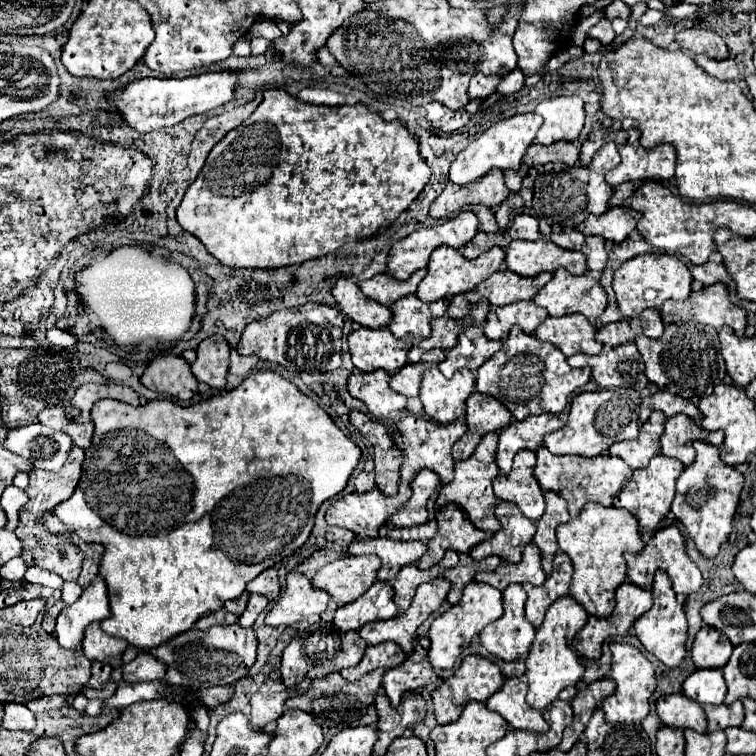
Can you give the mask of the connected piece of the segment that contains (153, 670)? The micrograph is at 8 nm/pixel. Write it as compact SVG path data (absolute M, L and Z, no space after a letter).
M140 652L132 662L122 666L122 678L124 682L130 682L130 684L162 680L164 674L166 674L166 666L144 652Z

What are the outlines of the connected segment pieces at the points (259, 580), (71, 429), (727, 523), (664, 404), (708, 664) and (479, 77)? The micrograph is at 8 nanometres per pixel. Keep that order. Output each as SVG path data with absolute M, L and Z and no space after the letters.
M268 568L260 576L256 576L246 586L248 594L262 594L268 600L276 600L280 596L280 582L278 582L278 568Z
M88 422L88 424L68 424L64 426L64 432L72 438L74 446L78 448L88 448L92 444L92 432L94 432L94 424Z
M696 440L692 446L696 450L696 460L694 464L686 466L678 478L672 512L686 526L688 534L696 542L696 548L706 558L714 558L720 552L722 544L732 534L732 518L738 508L740 492L744 486L744 476L734 466L728 466L720 460L720 450L716 446L700 442L700 440Z
M668 390L656 392L650 400L652 400L652 408L654 410L662 410L666 416L674 416L678 412L684 412L684 414L688 414L694 420L700 420L702 418L700 410L690 400L684 400L680 396L674 396Z
M704 626L692 644L692 660L696 670L704 668L724 668L724 662L728 662L732 654L732 644L724 634L718 630L712 630L710 626Z
M474 74L472 82L468 86L468 98L470 100L486 100L492 96L500 84L500 76L486 76L486 74Z

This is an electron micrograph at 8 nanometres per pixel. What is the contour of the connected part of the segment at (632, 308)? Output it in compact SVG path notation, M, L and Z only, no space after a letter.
M640 254L624 262L612 278L616 302L622 318L636 318L646 308L660 308L666 300L686 300L690 296L692 274L688 266L670 254Z

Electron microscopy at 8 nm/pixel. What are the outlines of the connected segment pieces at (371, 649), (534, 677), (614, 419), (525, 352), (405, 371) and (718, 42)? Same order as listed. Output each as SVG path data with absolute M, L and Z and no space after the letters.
M382 642L378 646L368 646L364 658L360 660L358 666L354 668L344 668L340 674L350 680L356 682L358 678L362 678L364 674L376 670L376 668L396 668L406 660L406 654L400 650L400 646L396 646L396 642Z
M564 596L548 608L542 626L536 628L536 638L534 638L528 658L526 658L526 674L524 676L530 686L526 700L532 708L546 710L546 706L556 700L560 690L574 686L582 680L584 660L576 654L576 650L572 650L572 638L584 626L586 620L588 620L588 612L572 596Z
M618 390L582 392L574 396L568 422L562 430L544 436L544 446L558 456L578 454L578 456L600 456L608 450L612 442L628 440L638 434L638 406L628 398L628 394Z
M512 326L510 336L502 348L484 362L476 372L476 388L482 394L490 394L500 400L512 412L514 420L524 420L530 414L560 414L566 408L568 396L588 384L588 368L570 368L566 356L548 342L538 342L536 336L526 334L520 326Z
M426 354L426 358L424 358L422 362L418 362L418 364L408 364L408 366L404 366L398 370L398 372L392 376L392 380L390 380L390 388L396 390L396 392L400 392L400 394L404 394L404 396L408 398L417 397L419 395L422 372L424 372L426 368L430 368L432 364L438 364L438 362L440 362L440 360L434 360L434 358L438 358L438 356Z
M690 28L690 30L680 30L676 34L676 40L678 44L682 46L682 50L690 52L690 54L708 54L716 60L726 60L728 58L728 48L726 48L726 42L710 32L710 30L704 30L704 28Z

